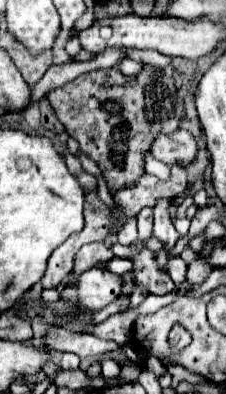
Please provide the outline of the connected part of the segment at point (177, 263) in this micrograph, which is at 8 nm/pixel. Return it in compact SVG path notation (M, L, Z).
M172 257L168 261L168 273L174 283L184 283L186 281L186 263L180 257Z

